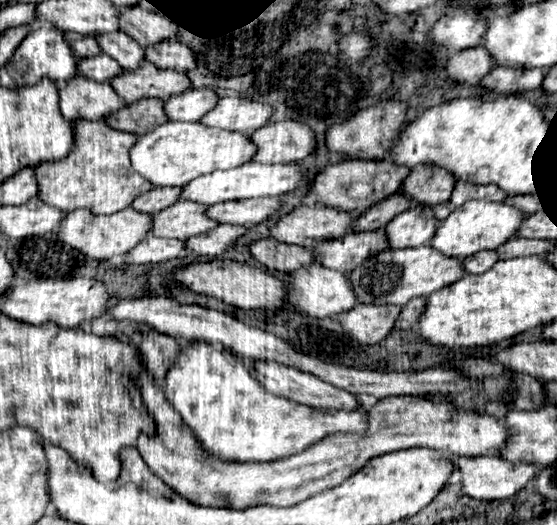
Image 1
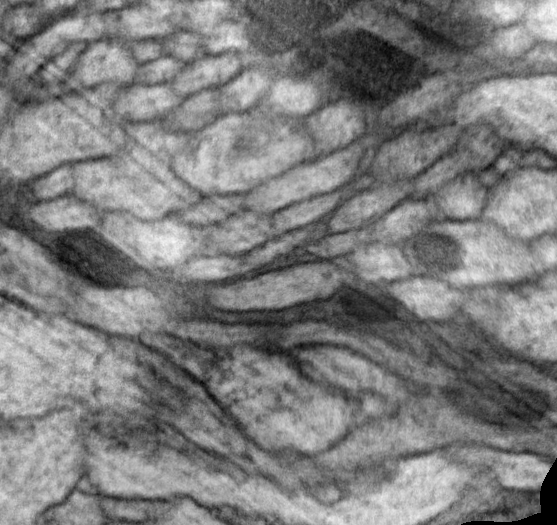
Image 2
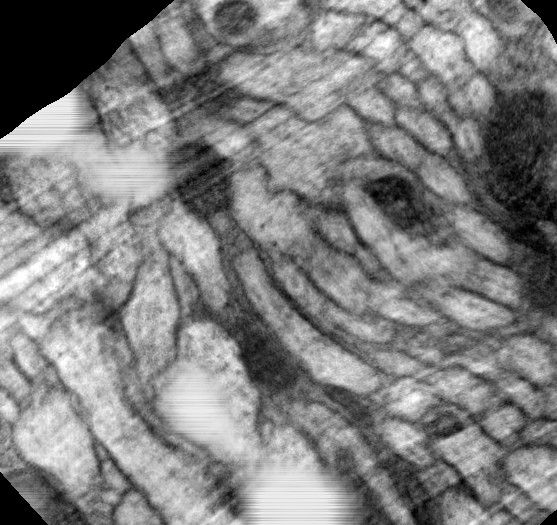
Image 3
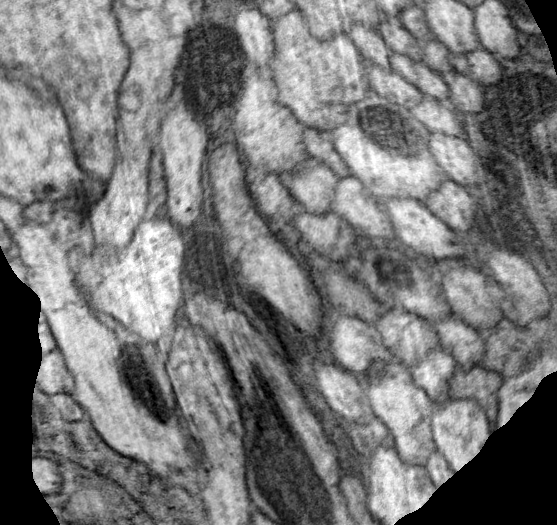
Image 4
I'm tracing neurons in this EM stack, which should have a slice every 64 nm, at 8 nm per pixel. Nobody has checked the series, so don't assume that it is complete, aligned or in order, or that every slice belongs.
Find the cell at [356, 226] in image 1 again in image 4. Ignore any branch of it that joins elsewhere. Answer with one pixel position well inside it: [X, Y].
[466, 346]

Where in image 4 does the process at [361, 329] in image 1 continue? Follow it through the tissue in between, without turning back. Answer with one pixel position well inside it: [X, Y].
[339, 388]

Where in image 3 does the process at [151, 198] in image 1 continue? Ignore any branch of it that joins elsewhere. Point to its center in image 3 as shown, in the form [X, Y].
[332, 226]

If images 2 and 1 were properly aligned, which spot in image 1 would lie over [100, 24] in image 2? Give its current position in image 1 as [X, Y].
[44, 11]

